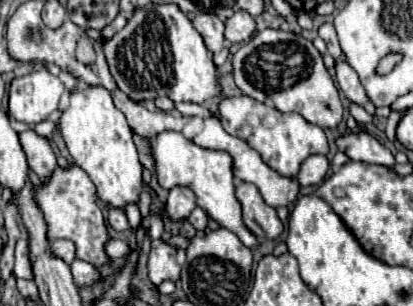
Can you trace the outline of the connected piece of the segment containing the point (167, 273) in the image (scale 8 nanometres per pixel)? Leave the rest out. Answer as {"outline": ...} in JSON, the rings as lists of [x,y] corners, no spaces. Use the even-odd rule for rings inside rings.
{"outline":[[[161,239],[151,241],[151,253],[149,253],[149,279],[153,285],[161,285],[165,279],[177,281],[179,271],[185,263],[185,251],[179,247],[171,247],[163,243]]]}

